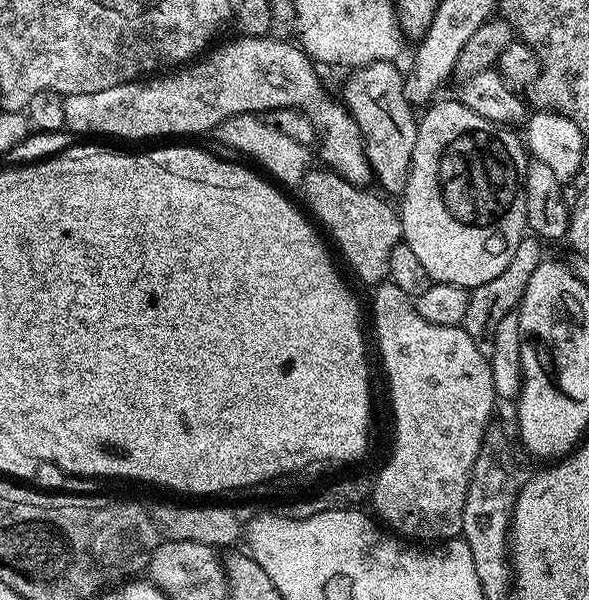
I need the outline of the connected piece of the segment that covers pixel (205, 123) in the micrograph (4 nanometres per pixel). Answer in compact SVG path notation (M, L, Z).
M269 35L235 38L223 49L211 48L189 67L150 75L104 91L66 97L66 129L75 135L103 133L106 137L127 137L130 141L142 141L145 137L174 139L177 133L209 134L224 119L241 113L266 115L271 109L296 109L306 114L319 134L325 166L345 181L367 186L373 180L373 173L359 125L345 104L337 102L326 91L306 50L293 40L281 41Z

